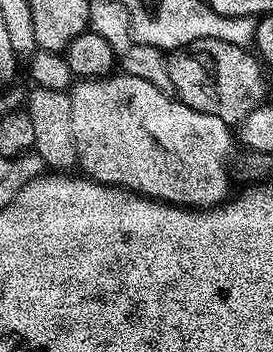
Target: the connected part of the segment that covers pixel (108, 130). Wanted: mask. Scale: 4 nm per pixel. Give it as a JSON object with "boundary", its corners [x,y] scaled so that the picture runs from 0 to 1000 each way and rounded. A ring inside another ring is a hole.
{"boundary":[[[410,210],[374,227],[289,227],[256,253],[267,301],[267,392],[282,392],[282,457],[300,497],[359,523],[451,534],[546,568],[630,580],[645,591],[762,597],[835,565],[832,543],[853,520],[839,469],[850,463],[850,366],[810,335],[707,313],[641,273],[608,273],[531,233],[462,210]]]}

